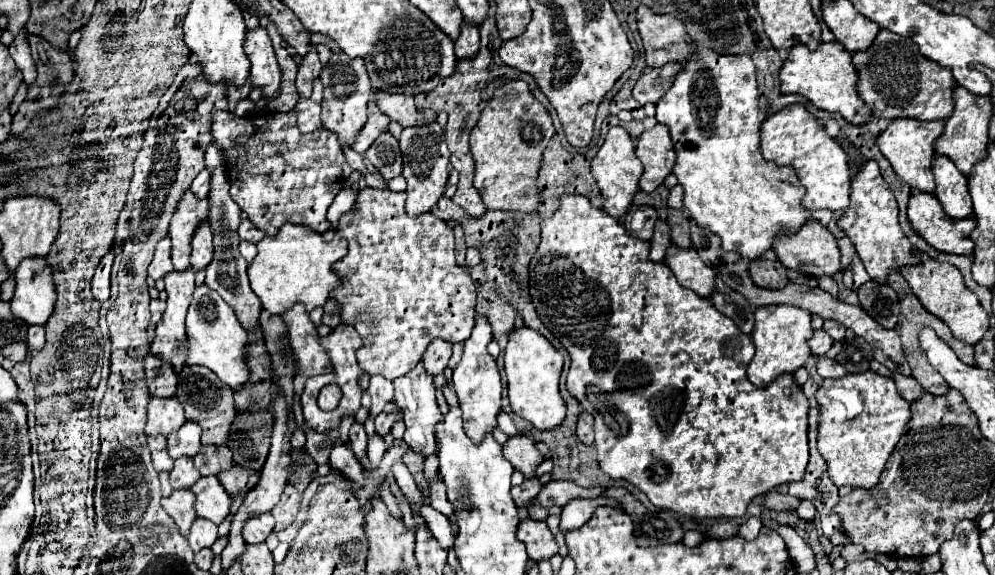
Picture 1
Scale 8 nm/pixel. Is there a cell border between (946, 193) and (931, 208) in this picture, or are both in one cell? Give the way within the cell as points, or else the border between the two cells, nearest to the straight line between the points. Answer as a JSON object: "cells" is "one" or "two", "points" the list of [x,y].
{"cells":"two","points":[[935,194],[935,197],[937,197],[937,199],[941,202],[941,205],[945,210],[947,219],[963,220],[974,216]]}

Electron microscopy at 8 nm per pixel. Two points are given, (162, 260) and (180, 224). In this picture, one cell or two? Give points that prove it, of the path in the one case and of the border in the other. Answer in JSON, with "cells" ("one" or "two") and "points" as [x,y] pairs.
{"cells":"two","points":[[168,236],[171,238],[172,241],[171,257],[174,265],[174,270]]}

